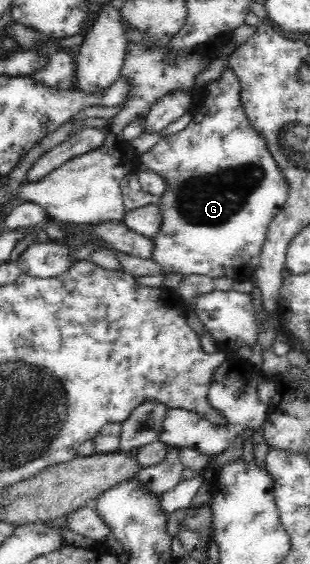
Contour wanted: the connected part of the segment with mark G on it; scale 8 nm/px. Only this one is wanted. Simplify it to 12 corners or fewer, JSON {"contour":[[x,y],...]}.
{"contour":[[229,65],[140,154],[153,259],[248,282],[288,183]]}

